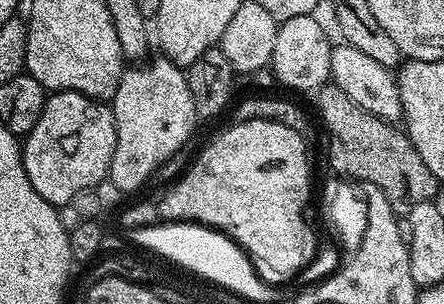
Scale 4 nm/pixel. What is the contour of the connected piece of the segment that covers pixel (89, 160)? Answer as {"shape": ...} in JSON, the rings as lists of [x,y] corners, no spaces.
{"shape":[[[78,91],[53,92],[44,102],[42,115],[38,115],[38,123],[34,123],[34,127],[22,141],[26,175],[30,175],[30,183],[34,183],[34,191],[38,191],[42,199],[59,207],[70,203],[70,199],[74,199],[78,191],[96,189],[99,181],[103,182],[107,178],[115,146],[116,121],[112,118],[111,108],[105,102],[96,101]]]}

